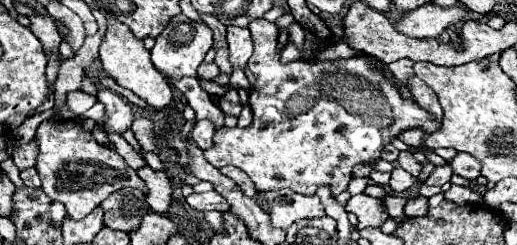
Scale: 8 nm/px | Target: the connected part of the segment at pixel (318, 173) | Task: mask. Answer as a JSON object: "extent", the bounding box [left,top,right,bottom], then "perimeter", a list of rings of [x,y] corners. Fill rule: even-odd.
{"extent":[204,19,440,197],"perimeter":[[[256,19],[248,25],[254,41],[254,55],[248,61],[248,69],[254,73],[256,83],[250,89],[250,107],[254,119],[248,127],[222,127],[214,133],[214,145],[204,151],[204,157],[214,167],[234,165],[242,169],[254,183],[258,191],[282,189],[288,187],[302,195],[314,195],[318,187],[326,185],[332,191],[332,197],[348,189],[352,177],[352,167],[356,163],[372,163],[380,157],[384,143],[398,137],[400,131],[410,127],[420,127],[426,133],[432,133],[440,127],[438,121],[422,107],[400,97],[396,89],[396,79],[386,69],[378,71],[370,65],[368,57],[350,57],[350,59],[298,59],[292,63],[280,63],[280,53],[276,47],[278,27],[266,19]],[[378,117],[378,135],[368,135],[374,129]]]}

